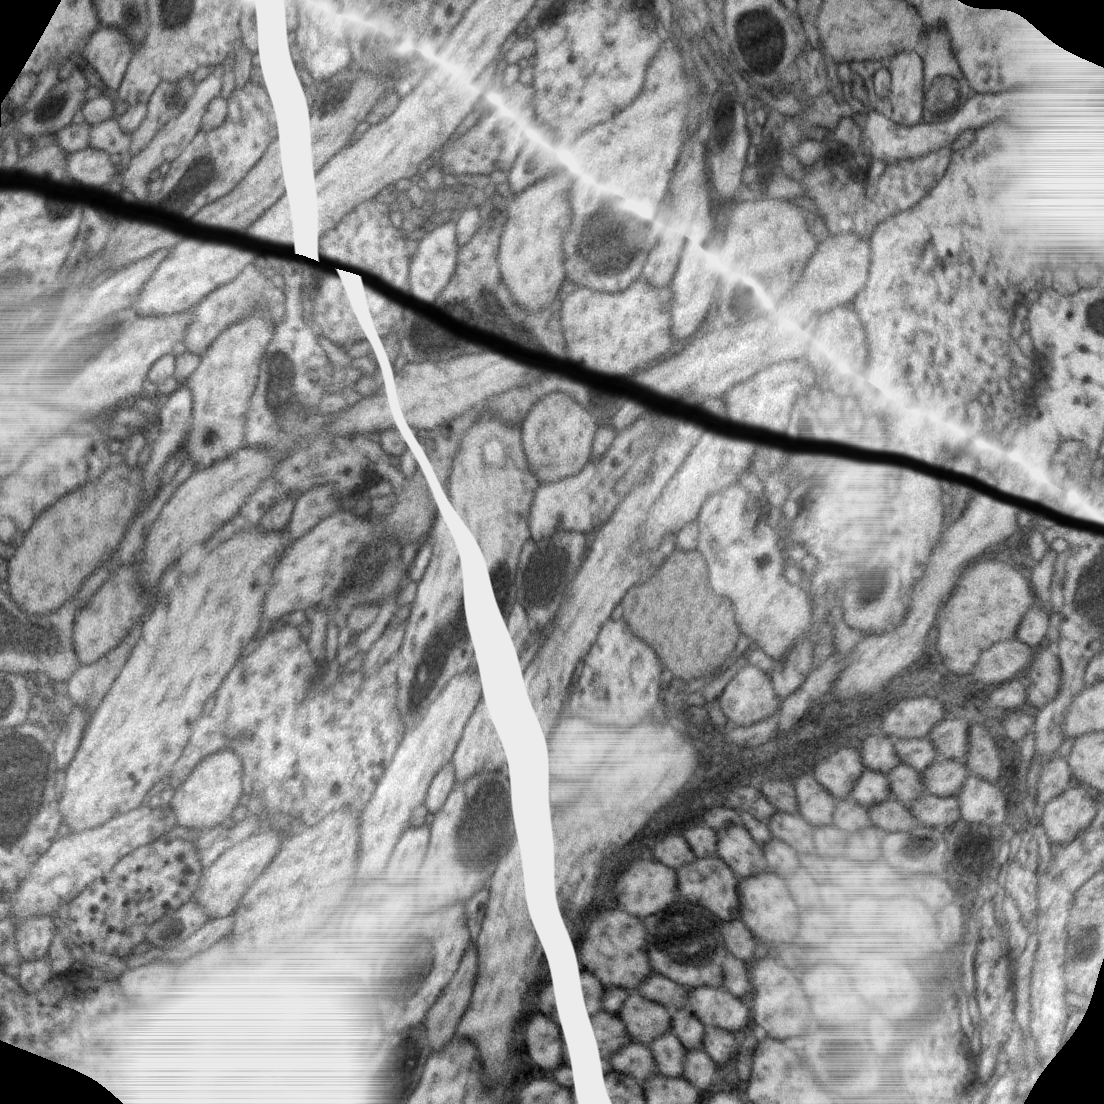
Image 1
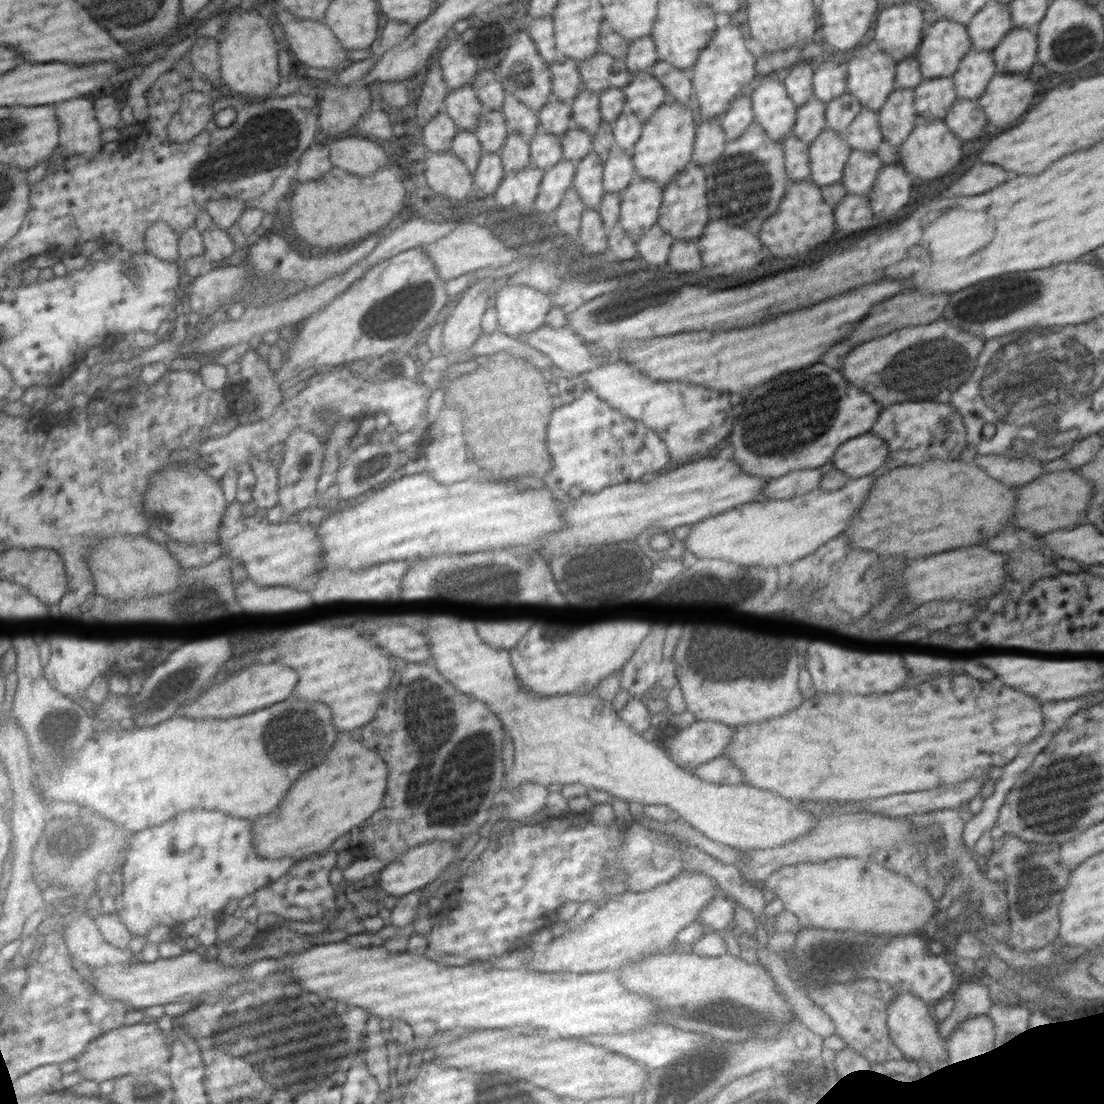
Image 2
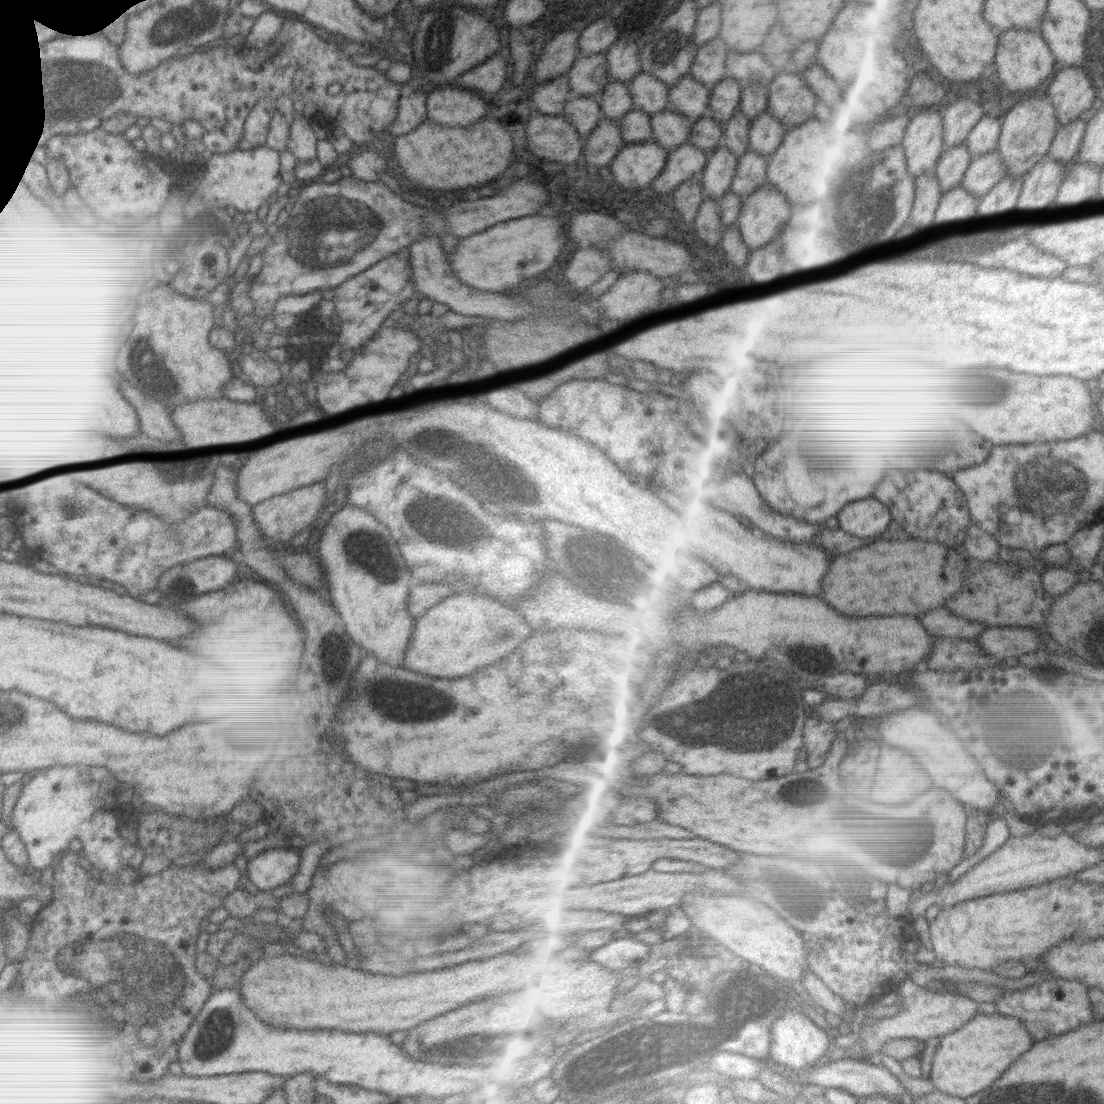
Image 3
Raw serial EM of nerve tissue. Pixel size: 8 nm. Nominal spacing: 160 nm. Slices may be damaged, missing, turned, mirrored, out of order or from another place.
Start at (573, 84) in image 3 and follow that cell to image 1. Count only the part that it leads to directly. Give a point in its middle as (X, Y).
(943, 778)

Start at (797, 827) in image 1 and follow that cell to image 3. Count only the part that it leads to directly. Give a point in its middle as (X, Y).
(721, 165)

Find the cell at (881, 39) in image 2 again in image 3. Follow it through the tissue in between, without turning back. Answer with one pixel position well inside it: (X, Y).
(1072, 93)

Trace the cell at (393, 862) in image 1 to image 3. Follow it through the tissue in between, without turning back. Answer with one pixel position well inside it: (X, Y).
(866, 518)

